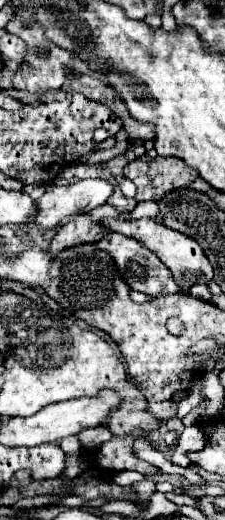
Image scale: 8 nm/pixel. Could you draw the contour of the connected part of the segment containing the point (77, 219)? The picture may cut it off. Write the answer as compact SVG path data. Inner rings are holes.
M74 214L52 238L50 254L58 254L58 250L64 250L66 246L76 246L82 242L98 242L104 238L108 228L98 224L90 214Z

